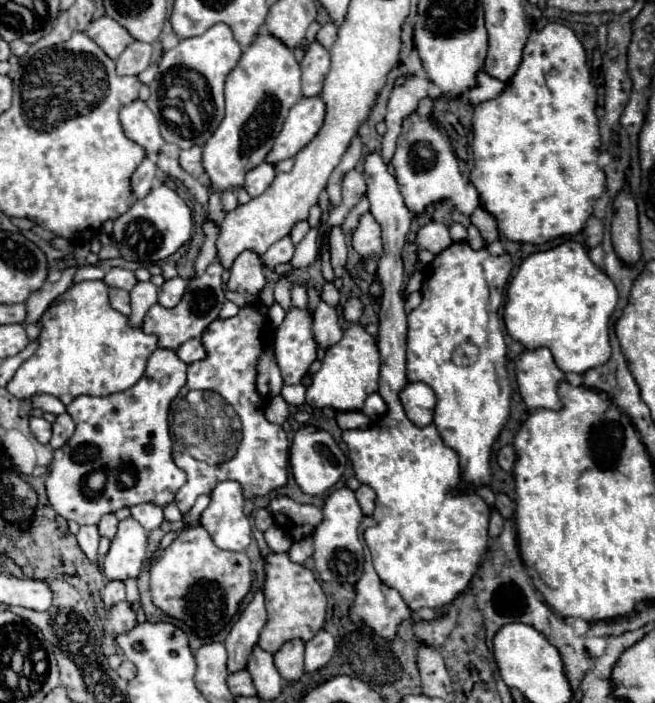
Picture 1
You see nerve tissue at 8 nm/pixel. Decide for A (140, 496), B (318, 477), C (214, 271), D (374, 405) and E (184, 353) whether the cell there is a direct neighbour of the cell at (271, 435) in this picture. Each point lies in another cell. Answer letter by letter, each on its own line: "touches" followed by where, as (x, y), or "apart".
A: touches (177, 465)
B: touches (288, 458)
C: touches (208, 325)
D: apart
E: touches (204, 350)

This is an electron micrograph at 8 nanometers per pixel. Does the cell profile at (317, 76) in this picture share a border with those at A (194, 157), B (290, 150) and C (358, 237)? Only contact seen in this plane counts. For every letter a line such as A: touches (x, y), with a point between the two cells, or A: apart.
A: apart
B: touches (311, 96)
C: apart

